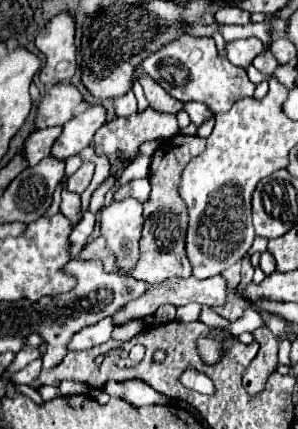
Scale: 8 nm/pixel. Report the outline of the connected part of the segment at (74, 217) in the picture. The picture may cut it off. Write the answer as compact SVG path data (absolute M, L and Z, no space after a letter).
M63 181L63 191L61 191L61 213L71 221L77 223L81 219L79 215L79 207L81 207L81 199L77 193L71 193L67 189L67 181Z

